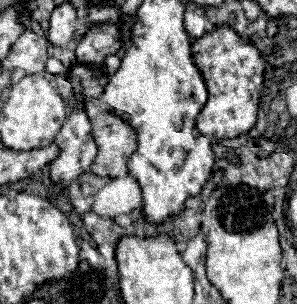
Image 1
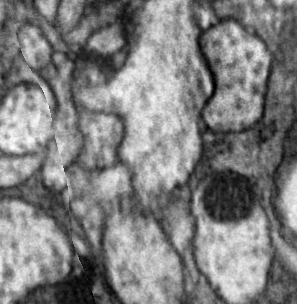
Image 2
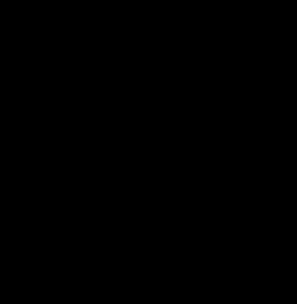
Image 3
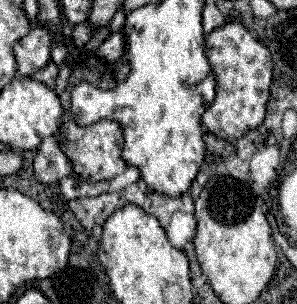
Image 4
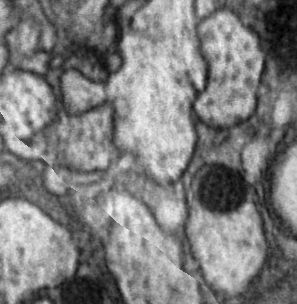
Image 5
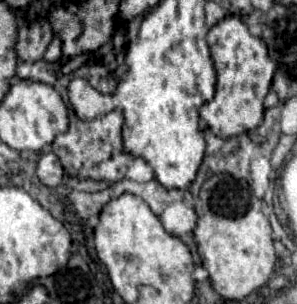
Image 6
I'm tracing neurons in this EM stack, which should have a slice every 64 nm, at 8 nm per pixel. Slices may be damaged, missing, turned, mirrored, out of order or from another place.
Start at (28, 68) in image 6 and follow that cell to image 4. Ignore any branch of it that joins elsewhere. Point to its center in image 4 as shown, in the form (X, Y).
(48, 76)

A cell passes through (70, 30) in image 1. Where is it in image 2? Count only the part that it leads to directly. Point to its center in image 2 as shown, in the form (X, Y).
(71, 11)

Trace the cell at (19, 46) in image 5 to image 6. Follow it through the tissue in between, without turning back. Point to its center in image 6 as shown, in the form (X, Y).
(40, 34)

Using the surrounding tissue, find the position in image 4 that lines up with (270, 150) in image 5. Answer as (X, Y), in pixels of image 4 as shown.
(278, 160)

